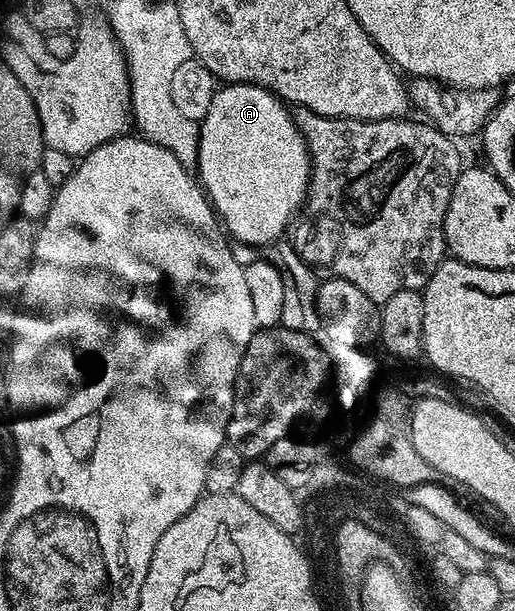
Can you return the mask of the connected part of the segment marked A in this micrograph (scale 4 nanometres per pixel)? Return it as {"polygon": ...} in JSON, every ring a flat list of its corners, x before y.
{"polygon":[[229,83,220,86,215,92,209,109,204,113,199,123,199,148,197,149,197,161,194,166,197,168,197,179,201,184,203,192,211,202,211,208,219,217,219,222,226,234,236,243,248,243,258,249,263,249,266,243,279,239,292,226,293,220,302,212,307,201,307,186,311,184,311,155,307,151,307,143,299,126,295,123,294,114,289,110,288,104,284,103,278,95,269,89,258,87,255,83]]}

